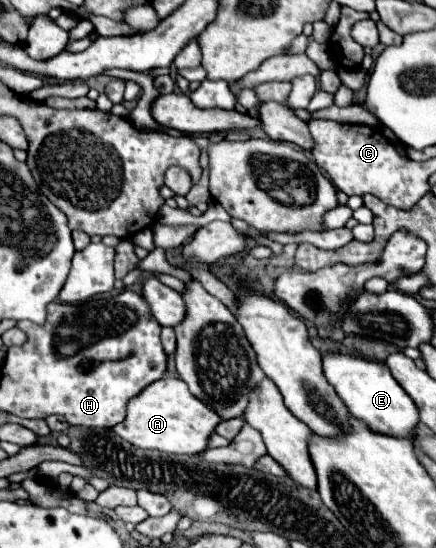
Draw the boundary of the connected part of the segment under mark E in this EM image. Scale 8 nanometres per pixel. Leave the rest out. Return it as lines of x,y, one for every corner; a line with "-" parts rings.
328,352
322,354
322,372
326,380
334,386
336,394
342,398
350,414
364,420
372,430
396,438
410,438
414,426
418,424
418,410
412,398
402,390
402,386
394,382
394,376
390,374
390,370
386,370
384,362

